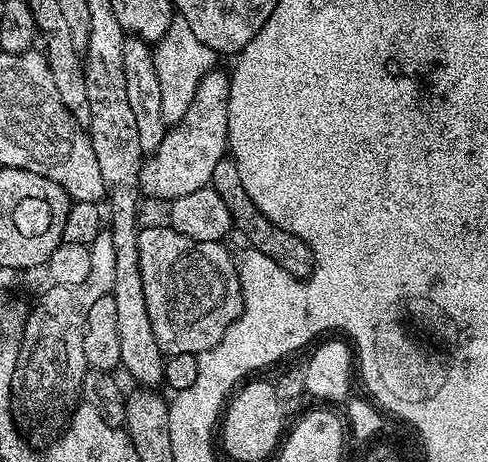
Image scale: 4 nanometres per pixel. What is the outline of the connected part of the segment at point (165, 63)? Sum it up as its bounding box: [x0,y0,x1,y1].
[153,16,217,124]

